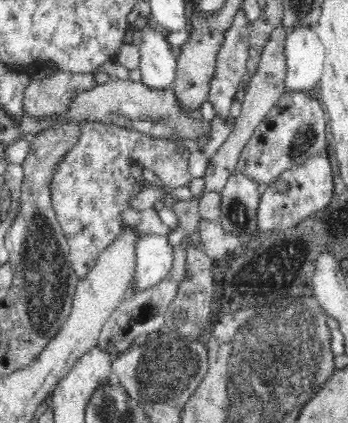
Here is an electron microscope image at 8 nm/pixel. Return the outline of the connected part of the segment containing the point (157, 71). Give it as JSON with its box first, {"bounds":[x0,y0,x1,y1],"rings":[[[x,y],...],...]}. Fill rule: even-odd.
{"bounds":[139,19,177,88],"rings":[[[148,19],[139,30],[141,34],[140,63],[142,81],[151,88],[172,86],[176,77],[177,59],[171,53],[171,45],[165,35],[155,30]]]}

